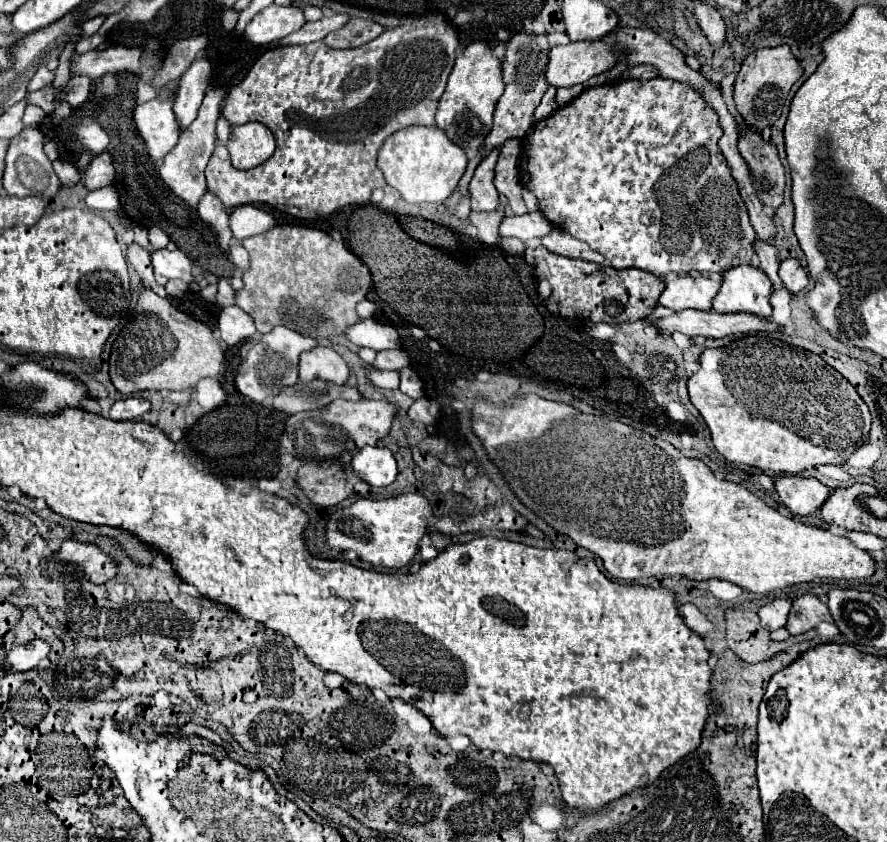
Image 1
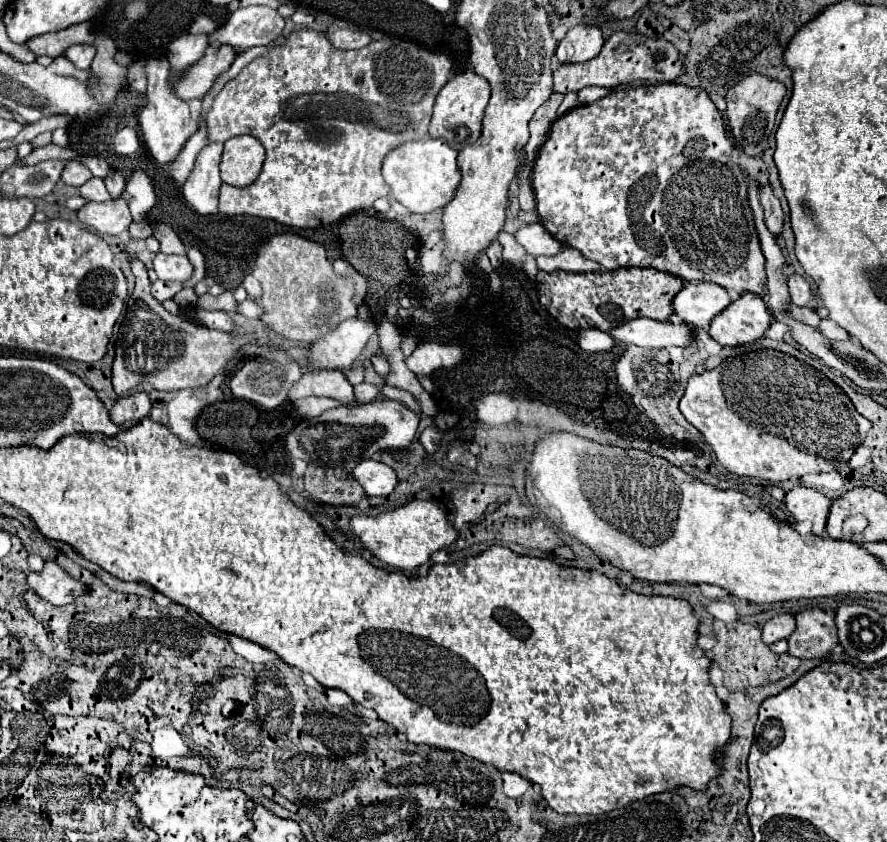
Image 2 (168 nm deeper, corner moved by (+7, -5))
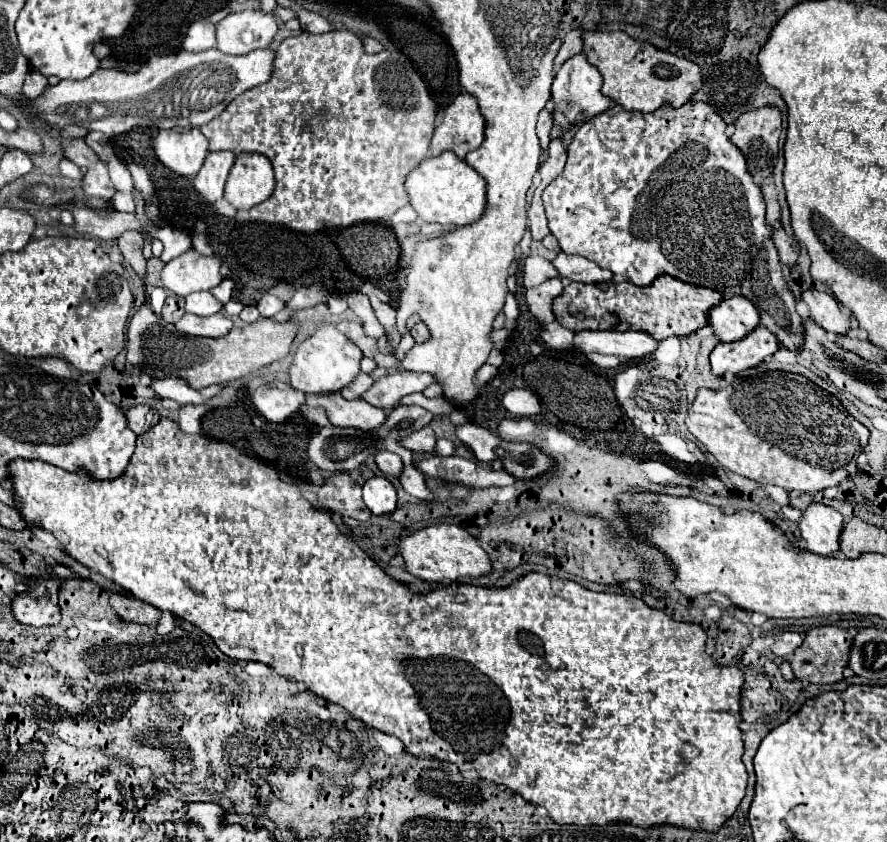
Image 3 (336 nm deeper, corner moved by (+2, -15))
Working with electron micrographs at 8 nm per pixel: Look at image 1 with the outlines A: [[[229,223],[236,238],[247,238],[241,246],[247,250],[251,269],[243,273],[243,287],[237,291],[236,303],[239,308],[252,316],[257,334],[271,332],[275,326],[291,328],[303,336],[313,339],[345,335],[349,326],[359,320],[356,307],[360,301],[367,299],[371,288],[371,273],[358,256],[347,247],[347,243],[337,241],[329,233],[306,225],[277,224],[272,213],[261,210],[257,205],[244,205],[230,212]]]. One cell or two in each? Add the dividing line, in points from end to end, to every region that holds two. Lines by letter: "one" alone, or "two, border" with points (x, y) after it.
A: two, border (277, 224), (263, 232), (255, 233), (247, 239)

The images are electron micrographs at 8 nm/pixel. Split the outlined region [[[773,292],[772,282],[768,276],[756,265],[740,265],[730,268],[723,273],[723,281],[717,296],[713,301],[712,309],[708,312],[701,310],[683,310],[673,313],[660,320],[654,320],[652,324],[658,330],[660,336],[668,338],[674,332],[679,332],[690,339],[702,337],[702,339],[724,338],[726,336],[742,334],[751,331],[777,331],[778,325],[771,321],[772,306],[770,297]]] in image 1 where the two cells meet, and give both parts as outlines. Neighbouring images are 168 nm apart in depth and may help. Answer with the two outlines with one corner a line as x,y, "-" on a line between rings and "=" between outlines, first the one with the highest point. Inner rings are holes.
740,265
723,273
712,309
719,314
746,313
769,320
772,282
756,265
=
714,309
708,312
683,310
654,320
652,324
664,338
679,332
690,339
697,336
702,339
719,339
731,335
740,336
751,331
774,332
778,329
778,325
771,319
766,320
746,313
719,314

